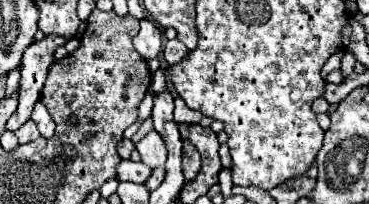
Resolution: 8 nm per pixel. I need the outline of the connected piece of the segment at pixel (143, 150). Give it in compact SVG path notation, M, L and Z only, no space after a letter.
M150 131L146 137L142 137L136 143L136 149L138 149L140 157L142 157L142 163L146 163L152 169L166 163L168 151L166 151L166 145L164 145L164 141L160 139L160 135L156 131Z

